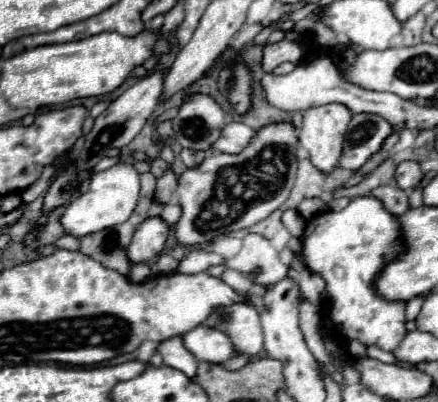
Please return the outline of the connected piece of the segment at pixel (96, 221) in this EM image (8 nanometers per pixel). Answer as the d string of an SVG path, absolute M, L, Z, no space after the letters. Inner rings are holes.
M117 163L111 169L99 171L91 177L89 191L79 195L65 207L65 213L61 215L61 225L73 237L83 237L107 227L115 227L129 219L129 215L137 205L137 197L139 197L139 173L131 163Z

